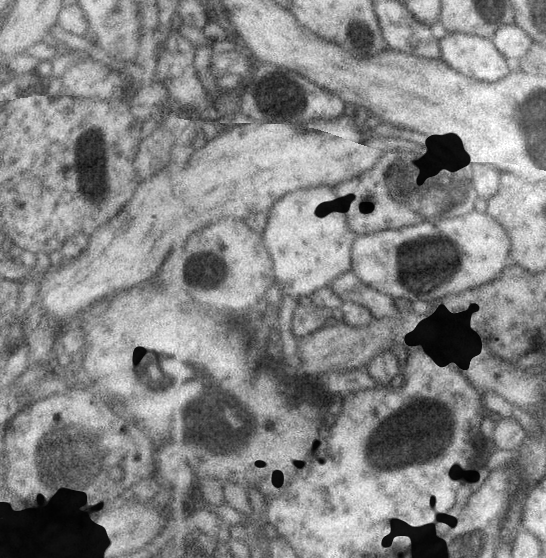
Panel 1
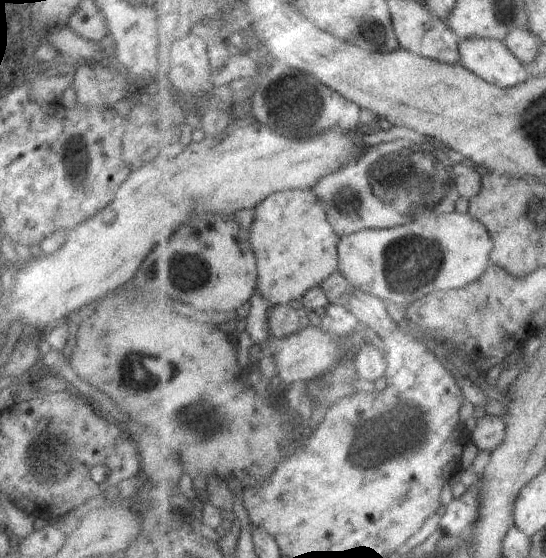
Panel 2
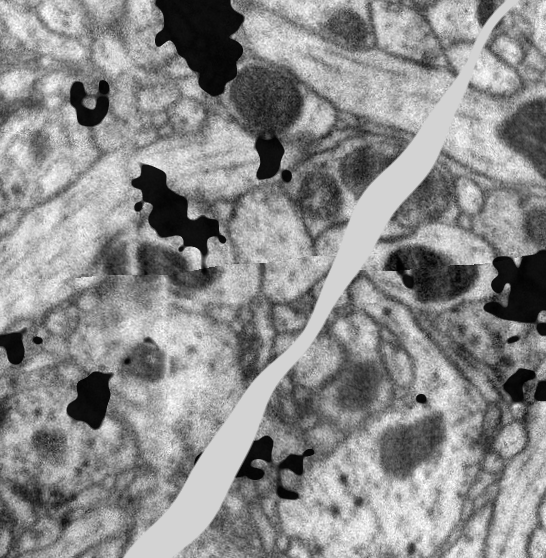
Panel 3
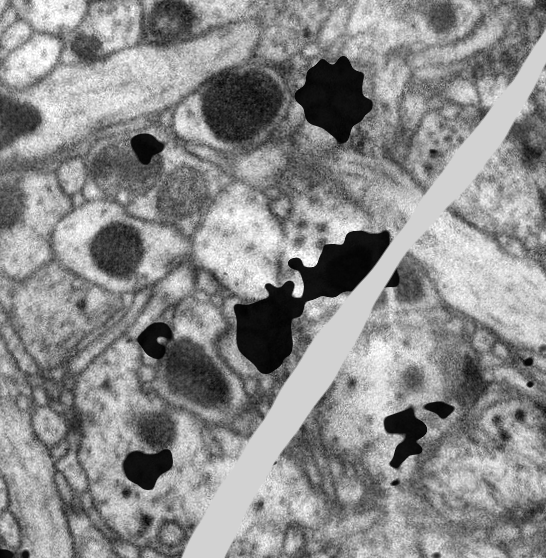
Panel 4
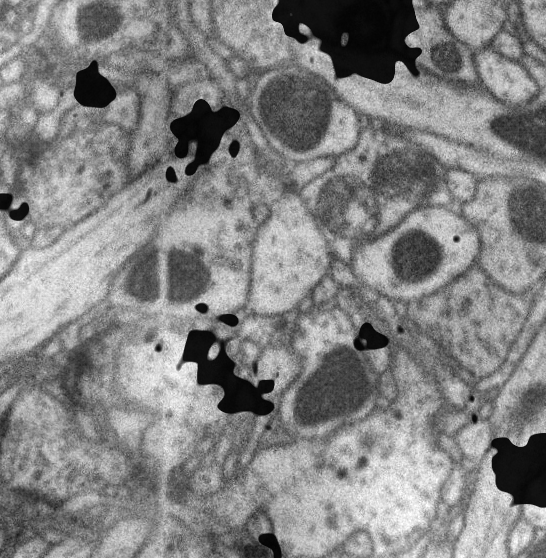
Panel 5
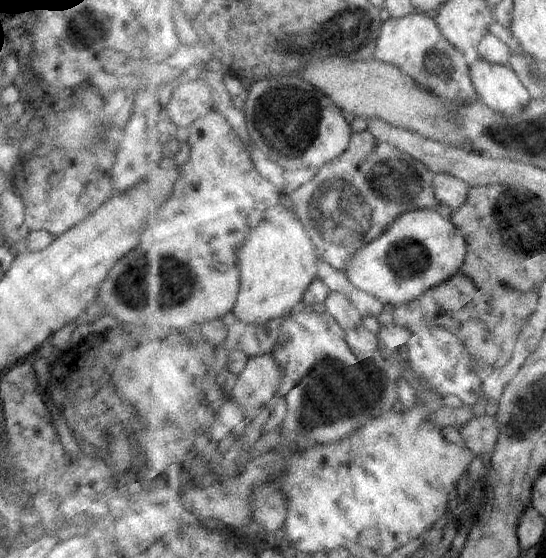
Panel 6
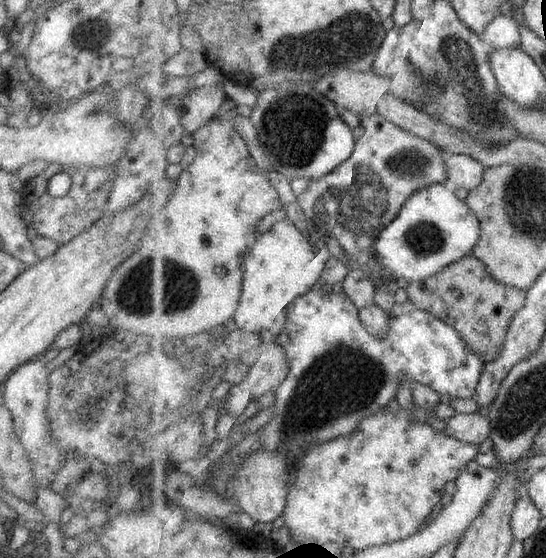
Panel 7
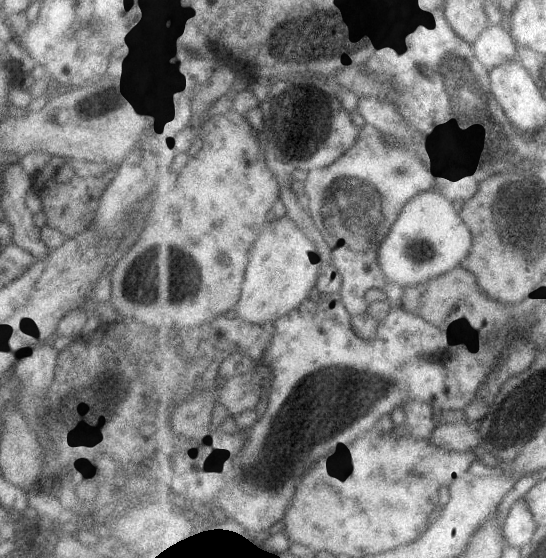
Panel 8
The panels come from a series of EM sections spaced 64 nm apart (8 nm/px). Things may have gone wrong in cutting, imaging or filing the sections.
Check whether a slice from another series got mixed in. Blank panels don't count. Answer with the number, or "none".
none

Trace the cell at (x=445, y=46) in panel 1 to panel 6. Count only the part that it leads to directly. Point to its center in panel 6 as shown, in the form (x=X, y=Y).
(x=497, y=85)

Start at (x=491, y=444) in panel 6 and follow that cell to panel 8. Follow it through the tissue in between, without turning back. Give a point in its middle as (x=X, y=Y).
(x=457, y=438)

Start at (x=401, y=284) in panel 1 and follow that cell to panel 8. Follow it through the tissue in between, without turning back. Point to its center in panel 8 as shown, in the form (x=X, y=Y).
(x=430, y=238)

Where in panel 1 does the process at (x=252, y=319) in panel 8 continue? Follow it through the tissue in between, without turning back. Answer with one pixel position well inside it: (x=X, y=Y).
(x=309, y=233)

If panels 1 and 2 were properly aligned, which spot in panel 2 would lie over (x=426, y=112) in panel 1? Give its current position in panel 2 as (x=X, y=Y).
(x=442, y=113)

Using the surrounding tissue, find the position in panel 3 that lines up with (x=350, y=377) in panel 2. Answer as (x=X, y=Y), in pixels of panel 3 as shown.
(x=374, y=383)

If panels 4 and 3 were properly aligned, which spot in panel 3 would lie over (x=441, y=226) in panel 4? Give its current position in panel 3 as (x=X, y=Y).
(x=76, y=203)

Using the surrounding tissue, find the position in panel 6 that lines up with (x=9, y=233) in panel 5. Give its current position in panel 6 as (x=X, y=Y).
(x=0, y=239)

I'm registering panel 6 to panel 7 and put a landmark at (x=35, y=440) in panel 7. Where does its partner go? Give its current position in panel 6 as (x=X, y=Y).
(x=30, y=435)

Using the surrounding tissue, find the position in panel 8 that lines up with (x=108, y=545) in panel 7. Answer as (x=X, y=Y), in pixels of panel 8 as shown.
(x=113, y=534)

